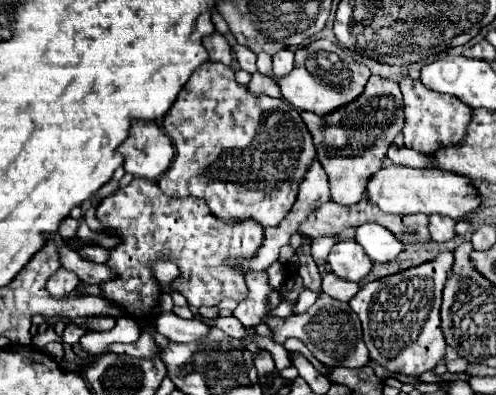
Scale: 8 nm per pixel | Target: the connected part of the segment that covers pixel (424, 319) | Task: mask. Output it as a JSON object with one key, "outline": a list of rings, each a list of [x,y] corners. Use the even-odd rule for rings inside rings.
{"outline":[[[443,252],[431,262],[367,282],[349,300],[351,310],[361,318],[363,340],[373,362],[381,364],[389,372],[419,376],[423,372],[431,372],[443,360],[445,338],[441,332],[439,308],[451,264],[453,252]]]}

